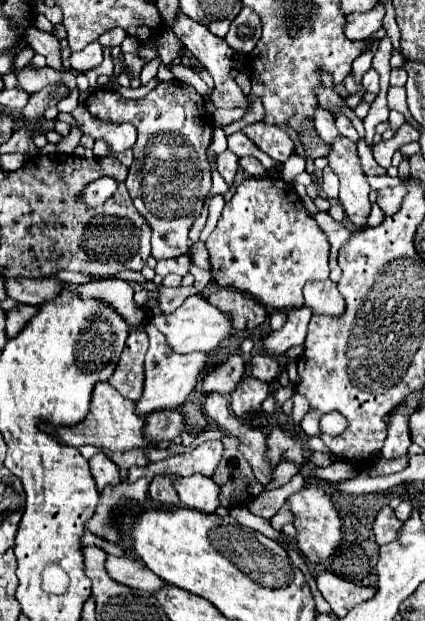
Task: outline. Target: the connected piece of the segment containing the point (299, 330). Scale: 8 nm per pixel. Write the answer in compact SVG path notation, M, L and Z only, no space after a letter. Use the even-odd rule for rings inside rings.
M301 306L301 308L291 308L287 312L287 322L283 324L283 328L279 330L273 330L265 342L263 342L263 348L267 354L279 358L289 358L289 348L293 346L301 346L305 342L305 336L307 336L307 324L311 320L313 312L311 308L307 306Z

